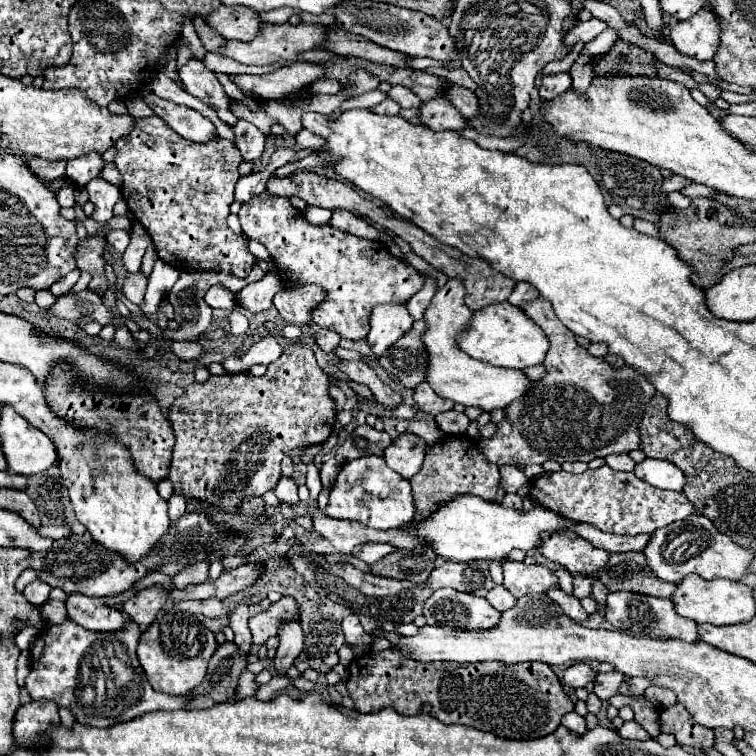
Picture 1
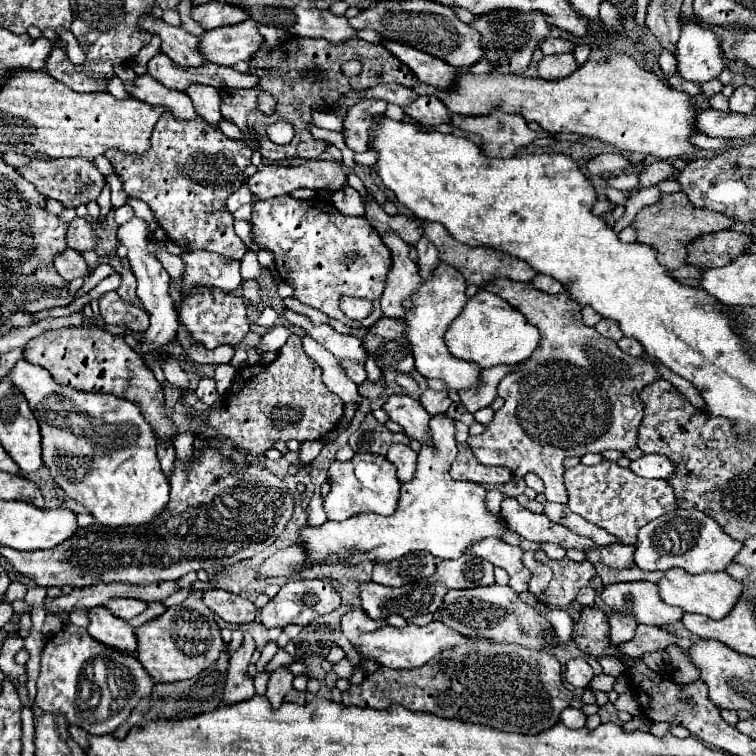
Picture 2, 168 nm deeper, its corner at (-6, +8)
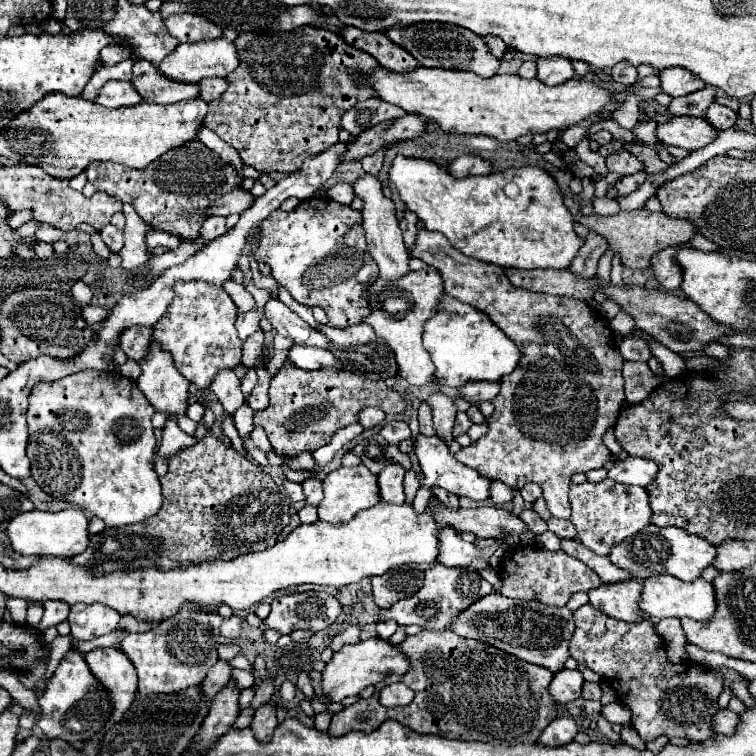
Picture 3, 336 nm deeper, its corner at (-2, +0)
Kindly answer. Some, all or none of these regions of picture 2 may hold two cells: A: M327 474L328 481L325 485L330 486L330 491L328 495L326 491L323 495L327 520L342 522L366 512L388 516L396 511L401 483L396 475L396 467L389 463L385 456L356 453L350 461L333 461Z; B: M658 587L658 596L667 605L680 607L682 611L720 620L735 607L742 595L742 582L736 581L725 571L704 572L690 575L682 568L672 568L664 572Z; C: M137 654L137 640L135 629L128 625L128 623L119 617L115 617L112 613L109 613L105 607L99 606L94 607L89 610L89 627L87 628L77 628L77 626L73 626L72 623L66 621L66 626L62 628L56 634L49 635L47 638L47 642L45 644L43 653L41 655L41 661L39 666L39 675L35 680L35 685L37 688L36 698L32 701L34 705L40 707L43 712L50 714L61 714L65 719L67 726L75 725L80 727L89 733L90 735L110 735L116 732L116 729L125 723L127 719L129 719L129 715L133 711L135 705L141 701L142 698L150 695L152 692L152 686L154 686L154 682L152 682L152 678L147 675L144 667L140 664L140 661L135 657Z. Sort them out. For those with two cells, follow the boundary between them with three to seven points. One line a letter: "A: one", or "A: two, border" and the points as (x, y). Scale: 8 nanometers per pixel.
A: one
B: one
C: two, border (87, 628), (87, 632), (93, 638), (116, 652), (134, 656)

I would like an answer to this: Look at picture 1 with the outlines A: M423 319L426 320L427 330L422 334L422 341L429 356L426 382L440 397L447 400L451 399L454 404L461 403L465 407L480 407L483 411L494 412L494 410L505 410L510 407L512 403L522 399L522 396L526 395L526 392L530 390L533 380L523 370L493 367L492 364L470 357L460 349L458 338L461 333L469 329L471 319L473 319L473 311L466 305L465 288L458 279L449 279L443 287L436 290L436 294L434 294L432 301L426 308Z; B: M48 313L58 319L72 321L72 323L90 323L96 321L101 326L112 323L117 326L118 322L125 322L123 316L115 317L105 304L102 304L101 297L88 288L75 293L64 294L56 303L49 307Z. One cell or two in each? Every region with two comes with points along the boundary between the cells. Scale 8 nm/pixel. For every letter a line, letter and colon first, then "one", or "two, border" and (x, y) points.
A: one
B: one

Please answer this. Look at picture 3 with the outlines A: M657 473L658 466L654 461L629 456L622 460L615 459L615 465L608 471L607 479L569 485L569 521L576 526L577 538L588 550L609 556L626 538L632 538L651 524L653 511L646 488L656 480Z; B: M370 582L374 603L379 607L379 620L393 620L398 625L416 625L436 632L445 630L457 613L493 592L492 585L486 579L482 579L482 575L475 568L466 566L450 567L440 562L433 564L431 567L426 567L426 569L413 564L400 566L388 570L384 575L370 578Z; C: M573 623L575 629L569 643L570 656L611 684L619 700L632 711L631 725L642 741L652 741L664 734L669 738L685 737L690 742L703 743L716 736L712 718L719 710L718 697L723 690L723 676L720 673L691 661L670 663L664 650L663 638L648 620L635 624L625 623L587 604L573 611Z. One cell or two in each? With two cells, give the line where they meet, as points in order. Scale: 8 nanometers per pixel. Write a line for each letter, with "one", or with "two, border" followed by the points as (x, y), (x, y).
A: two, border (608, 478), (612, 478), (620, 483), (633, 484), (645, 488)
B: two, border (425, 569), (422, 586), (413, 594), (400, 598), (387, 608), (379, 608)
C: one

